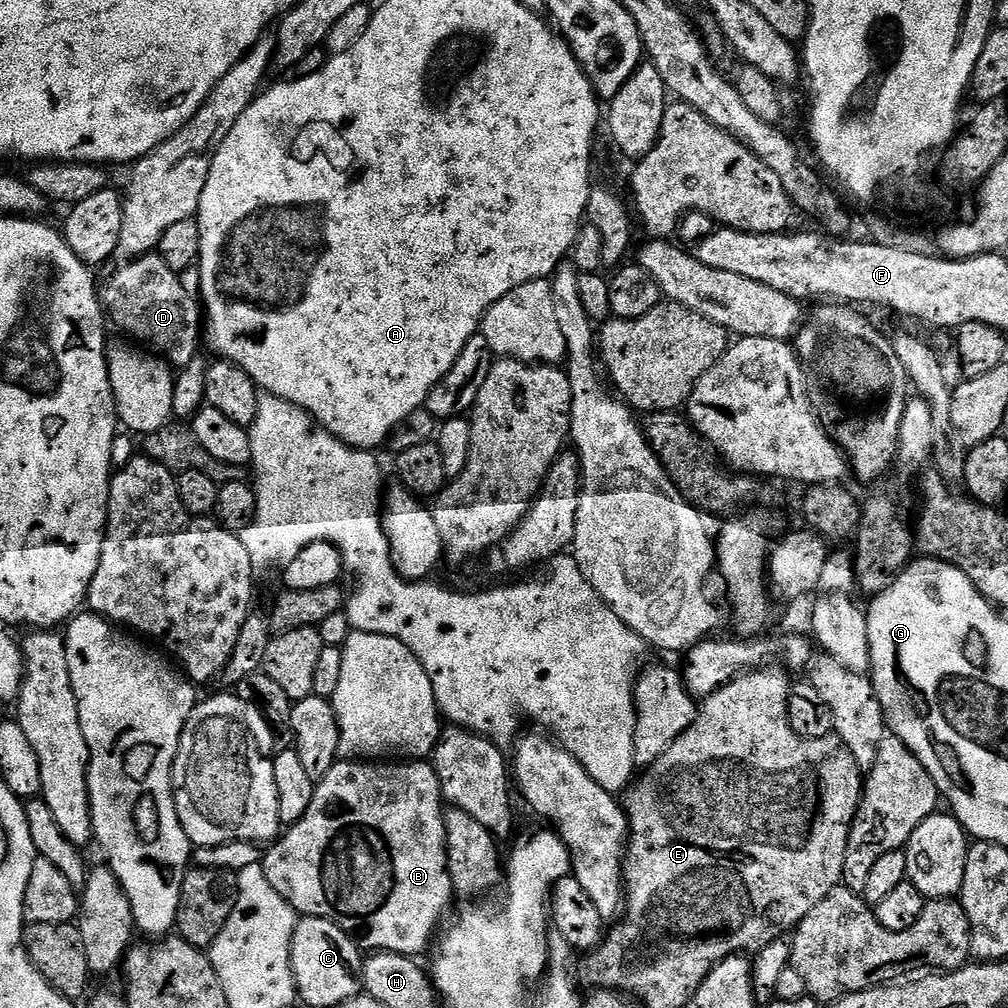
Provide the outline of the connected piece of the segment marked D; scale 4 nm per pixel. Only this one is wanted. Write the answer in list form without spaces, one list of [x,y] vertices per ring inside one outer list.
[[[159,254],[139,256],[136,260],[121,263],[119,267],[113,274],[108,289],[103,289],[102,292],[107,319],[111,323],[113,320],[128,335],[125,337],[131,338],[137,345],[163,356],[173,369],[184,369],[202,348],[202,308],[197,297],[188,293],[187,286],[180,281],[183,280],[181,273],[170,270],[170,266],[166,266]]]

